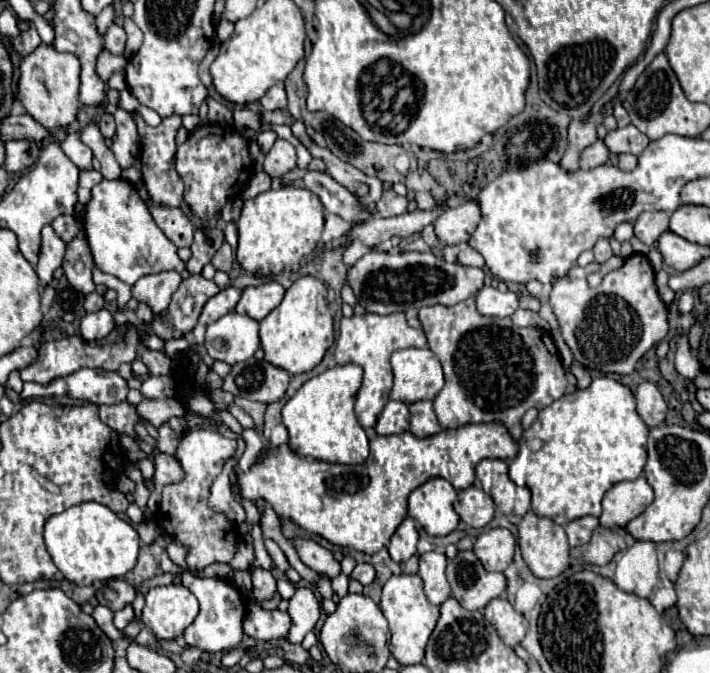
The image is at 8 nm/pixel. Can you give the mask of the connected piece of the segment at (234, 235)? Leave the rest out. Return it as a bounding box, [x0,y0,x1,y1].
[224,222,238,252]

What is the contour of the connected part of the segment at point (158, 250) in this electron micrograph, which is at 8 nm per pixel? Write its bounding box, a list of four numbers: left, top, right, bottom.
[82,178,186,286]

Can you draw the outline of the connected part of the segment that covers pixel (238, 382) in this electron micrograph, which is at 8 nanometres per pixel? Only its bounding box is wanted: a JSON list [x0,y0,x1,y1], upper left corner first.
[224,360,290,404]

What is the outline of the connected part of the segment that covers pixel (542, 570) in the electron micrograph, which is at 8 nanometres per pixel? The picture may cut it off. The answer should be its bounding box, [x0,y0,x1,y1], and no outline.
[518,510,570,578]

